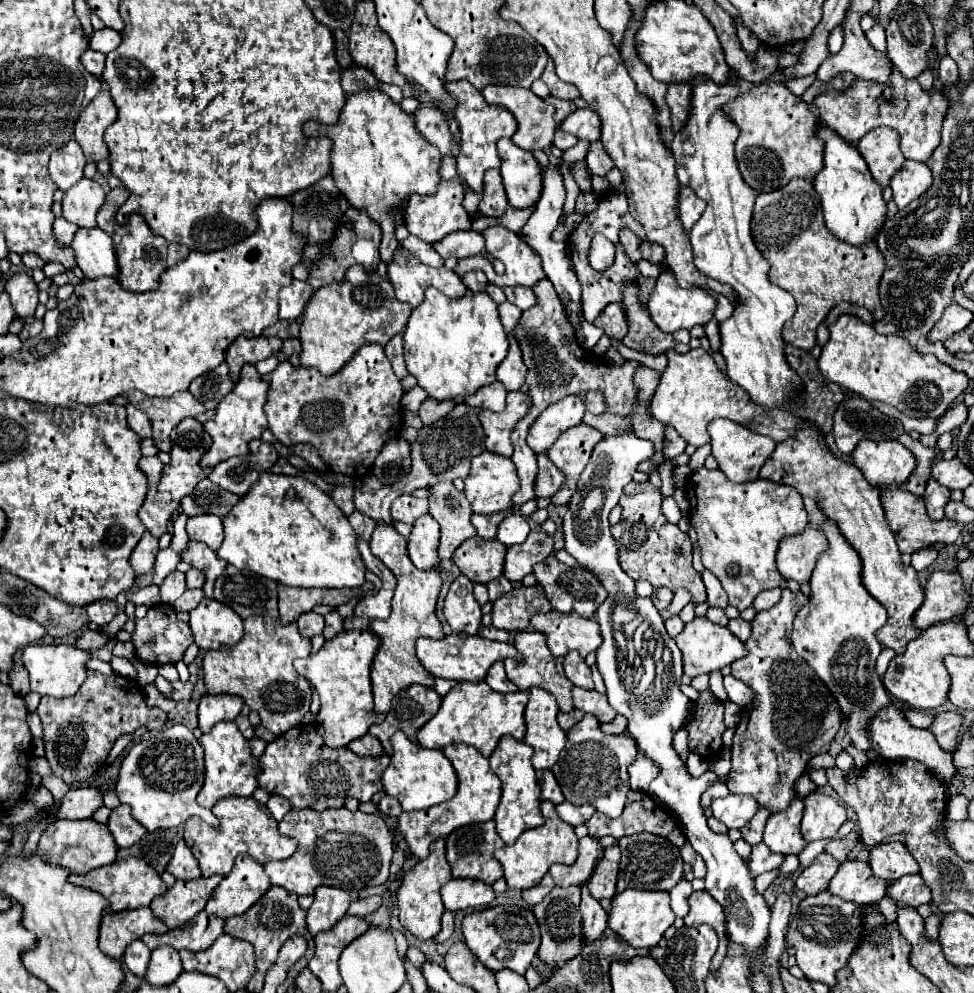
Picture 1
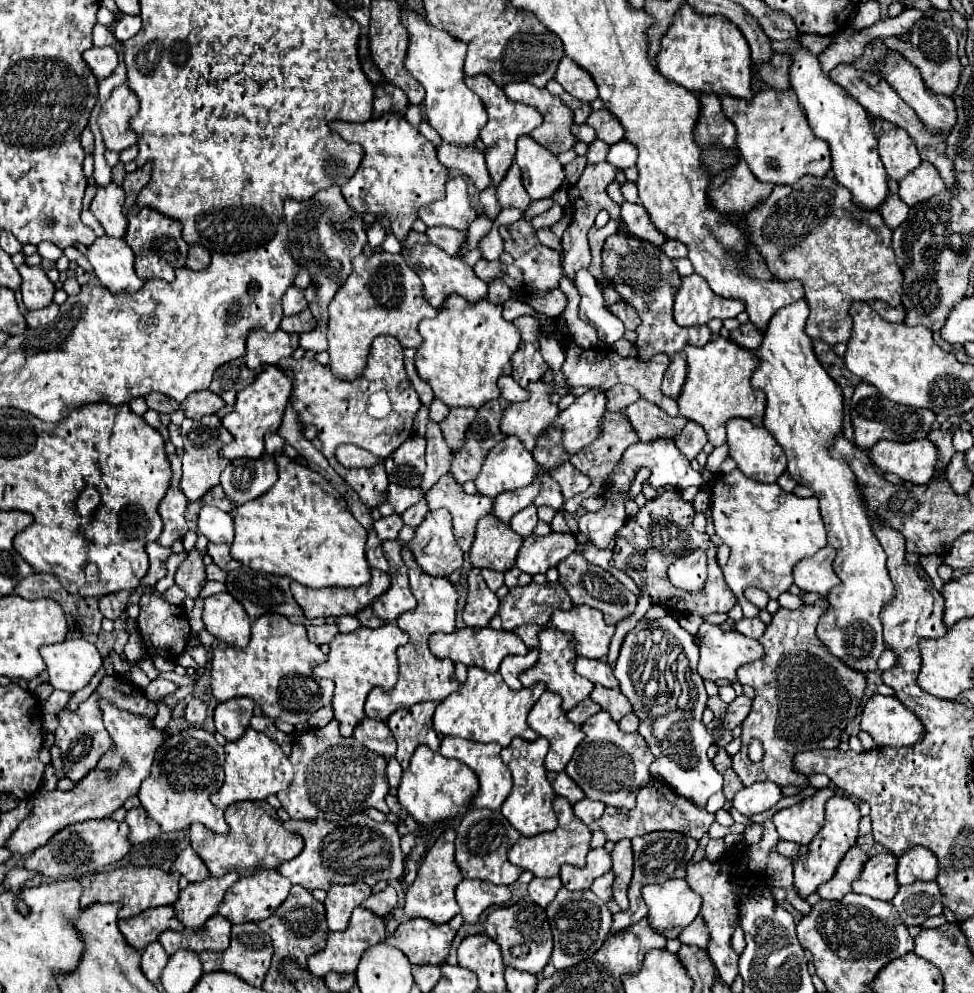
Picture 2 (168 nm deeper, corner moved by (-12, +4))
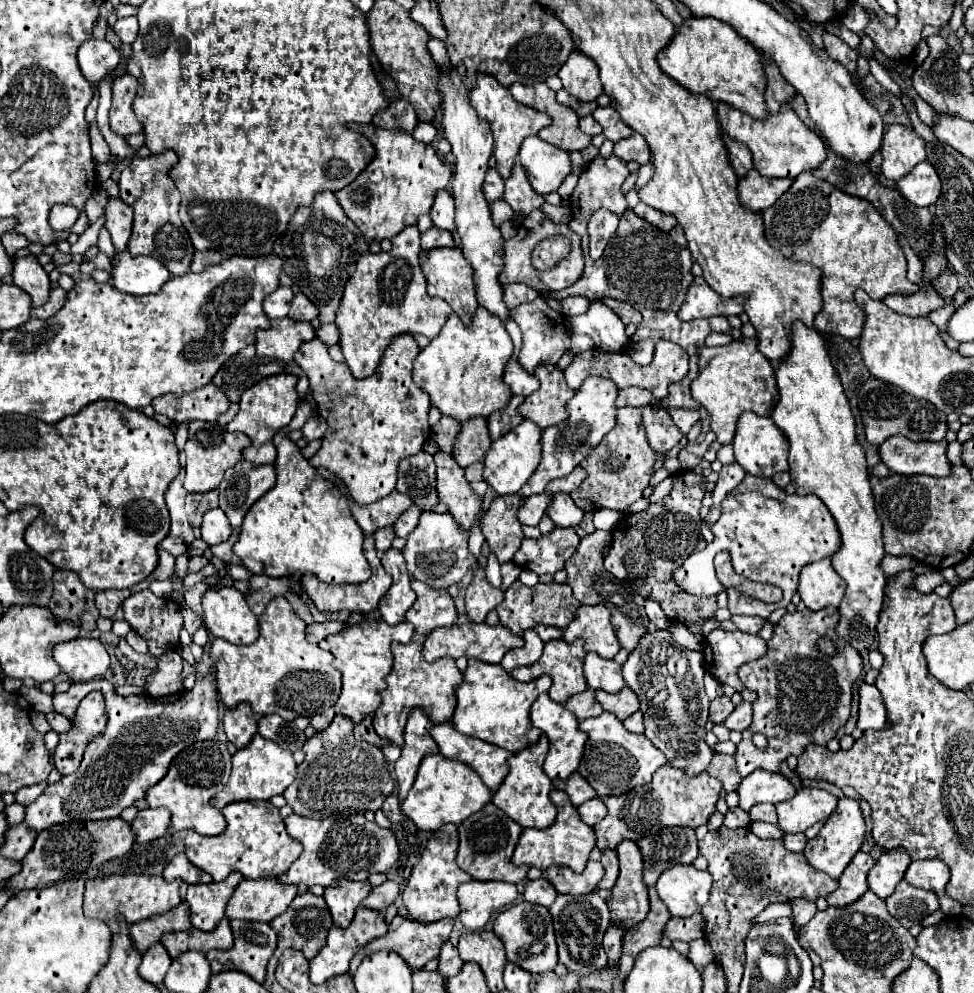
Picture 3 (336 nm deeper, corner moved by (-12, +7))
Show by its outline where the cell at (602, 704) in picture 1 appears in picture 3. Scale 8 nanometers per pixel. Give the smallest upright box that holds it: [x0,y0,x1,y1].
[595,686,639,720]

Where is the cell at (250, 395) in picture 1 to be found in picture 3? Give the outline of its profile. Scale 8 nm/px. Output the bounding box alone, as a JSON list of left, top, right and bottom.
[227,374,297,464]

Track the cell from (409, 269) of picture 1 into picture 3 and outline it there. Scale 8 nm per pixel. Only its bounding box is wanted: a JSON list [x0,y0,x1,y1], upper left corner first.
[419,248,479,322]

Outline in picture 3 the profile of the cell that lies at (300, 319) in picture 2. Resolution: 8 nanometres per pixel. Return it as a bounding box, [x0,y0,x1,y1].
[289,294,317,322]

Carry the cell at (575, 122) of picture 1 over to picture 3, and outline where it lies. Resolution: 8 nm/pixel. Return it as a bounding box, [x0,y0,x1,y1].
[593,106,633,142]

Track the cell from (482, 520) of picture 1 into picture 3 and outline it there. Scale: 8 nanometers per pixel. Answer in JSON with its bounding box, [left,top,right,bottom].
[519,378,617,498]

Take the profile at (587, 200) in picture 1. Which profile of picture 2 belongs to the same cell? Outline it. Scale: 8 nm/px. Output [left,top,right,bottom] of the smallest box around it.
[621,203,665,245]

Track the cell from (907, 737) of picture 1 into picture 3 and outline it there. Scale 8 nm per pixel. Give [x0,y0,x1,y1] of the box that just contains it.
[857,684,889,730]

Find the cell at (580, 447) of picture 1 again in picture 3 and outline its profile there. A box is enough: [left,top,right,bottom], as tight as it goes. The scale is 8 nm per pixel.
[571,408,655,512]

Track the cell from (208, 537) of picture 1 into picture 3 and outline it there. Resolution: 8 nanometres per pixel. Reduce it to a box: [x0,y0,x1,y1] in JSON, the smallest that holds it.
[201,508,233,546]

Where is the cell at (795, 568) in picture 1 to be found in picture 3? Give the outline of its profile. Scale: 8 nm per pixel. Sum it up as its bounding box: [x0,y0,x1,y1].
[799,558,845,610]

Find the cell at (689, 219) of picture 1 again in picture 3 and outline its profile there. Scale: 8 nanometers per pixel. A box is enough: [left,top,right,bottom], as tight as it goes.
[737,168,791,212]

